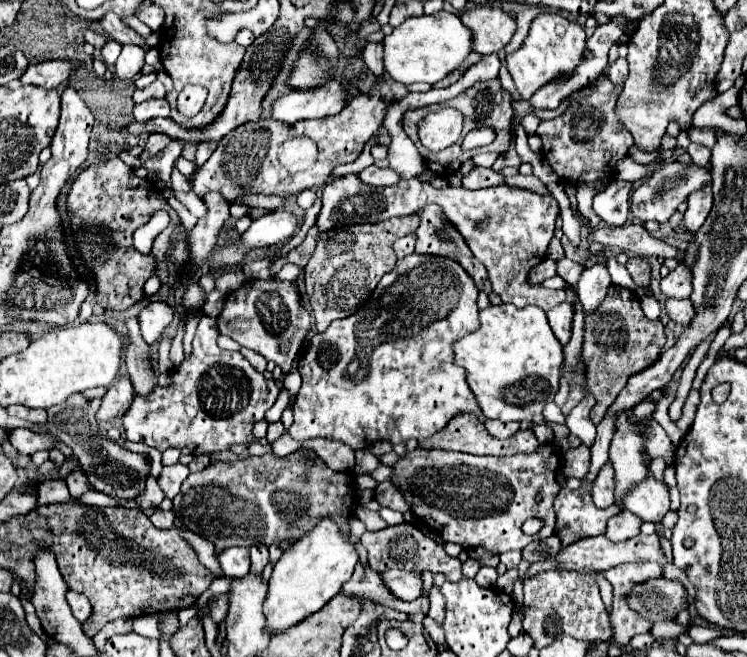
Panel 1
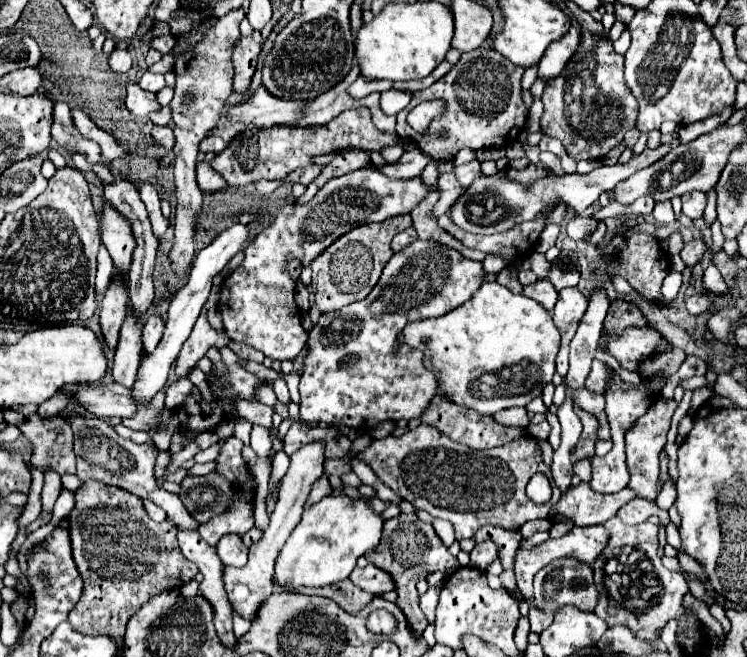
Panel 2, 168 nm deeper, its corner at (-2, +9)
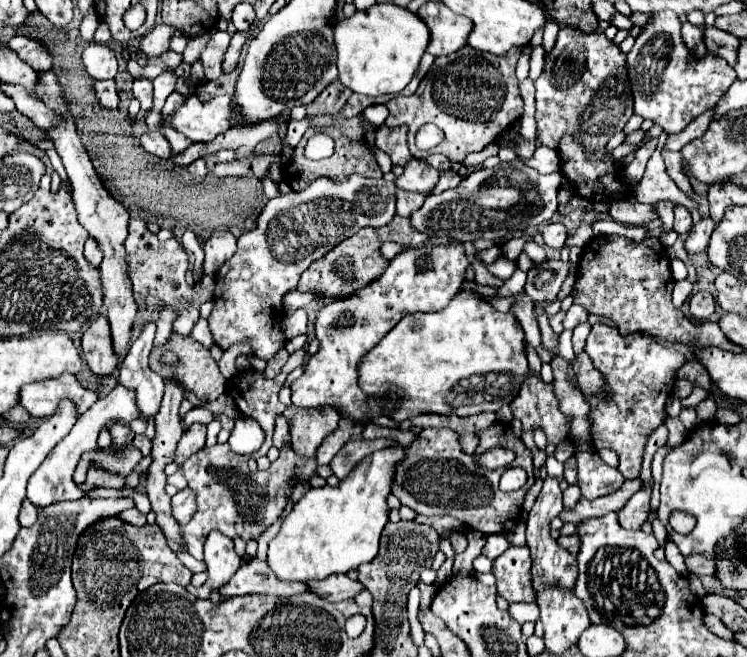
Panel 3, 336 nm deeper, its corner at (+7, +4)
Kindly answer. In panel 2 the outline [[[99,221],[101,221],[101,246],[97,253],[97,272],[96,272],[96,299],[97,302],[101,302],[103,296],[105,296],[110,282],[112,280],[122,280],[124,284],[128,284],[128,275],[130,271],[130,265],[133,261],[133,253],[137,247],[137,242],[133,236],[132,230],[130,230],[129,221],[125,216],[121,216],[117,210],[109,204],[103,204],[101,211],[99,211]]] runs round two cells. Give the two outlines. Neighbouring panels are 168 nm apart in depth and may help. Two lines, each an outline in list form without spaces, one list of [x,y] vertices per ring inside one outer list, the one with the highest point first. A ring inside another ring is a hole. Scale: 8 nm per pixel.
[[[106,203],[99,211],[99,221],[101,221],[101,242],[109,252],[113,263],[110,280],[119,279],[127,285],[133,253],[137,247],[129,221]]]
[[[101,244],[97,253],[97,272],[96,272],[96,299],[101,302],[108,287],[110,287],[110,277],[113,272],[113,263],[106,247]]]

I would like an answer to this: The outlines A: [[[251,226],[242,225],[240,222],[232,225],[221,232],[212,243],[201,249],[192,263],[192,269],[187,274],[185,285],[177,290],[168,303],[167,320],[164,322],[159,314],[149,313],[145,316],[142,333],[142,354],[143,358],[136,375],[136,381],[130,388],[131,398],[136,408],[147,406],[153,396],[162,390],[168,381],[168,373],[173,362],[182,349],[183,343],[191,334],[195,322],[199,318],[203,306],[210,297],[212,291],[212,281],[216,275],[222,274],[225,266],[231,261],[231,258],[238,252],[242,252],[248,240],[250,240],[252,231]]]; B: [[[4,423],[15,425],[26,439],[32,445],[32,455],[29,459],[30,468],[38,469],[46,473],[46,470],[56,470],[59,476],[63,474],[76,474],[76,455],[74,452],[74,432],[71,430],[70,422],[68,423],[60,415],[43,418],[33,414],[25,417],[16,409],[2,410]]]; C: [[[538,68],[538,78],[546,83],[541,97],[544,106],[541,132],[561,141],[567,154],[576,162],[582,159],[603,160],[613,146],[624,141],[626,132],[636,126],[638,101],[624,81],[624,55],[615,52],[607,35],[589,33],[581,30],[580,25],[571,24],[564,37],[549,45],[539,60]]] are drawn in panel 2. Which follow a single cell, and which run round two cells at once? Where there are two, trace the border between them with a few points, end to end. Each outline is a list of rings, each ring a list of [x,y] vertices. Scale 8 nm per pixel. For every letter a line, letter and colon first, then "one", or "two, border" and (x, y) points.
A: two, border (164, 322), (164, 329), (156, 346), (151, 352), (143, 356)
B: one
C: two, border (581, 30), (579, 43), (567, 63), (555, 76), (545, 82)

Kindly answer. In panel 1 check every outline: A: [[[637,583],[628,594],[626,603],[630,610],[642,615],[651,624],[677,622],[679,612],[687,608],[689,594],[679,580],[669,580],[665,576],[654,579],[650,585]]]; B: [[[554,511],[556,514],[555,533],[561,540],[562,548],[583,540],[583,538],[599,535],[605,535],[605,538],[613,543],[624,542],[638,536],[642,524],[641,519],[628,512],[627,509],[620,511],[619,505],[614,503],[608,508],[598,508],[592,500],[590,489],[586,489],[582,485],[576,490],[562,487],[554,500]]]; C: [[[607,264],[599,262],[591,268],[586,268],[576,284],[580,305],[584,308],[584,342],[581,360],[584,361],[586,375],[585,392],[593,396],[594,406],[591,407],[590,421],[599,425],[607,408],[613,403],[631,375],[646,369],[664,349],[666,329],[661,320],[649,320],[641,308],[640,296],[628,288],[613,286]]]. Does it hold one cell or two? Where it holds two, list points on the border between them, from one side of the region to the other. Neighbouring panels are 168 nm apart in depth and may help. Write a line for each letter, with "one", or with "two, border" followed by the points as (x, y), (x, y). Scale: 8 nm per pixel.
A: one
B: two, border (620, 511), (606, 522), (604, 534)
C: two, border (612, 285), (606, 291), (597, 308), (585, 316)

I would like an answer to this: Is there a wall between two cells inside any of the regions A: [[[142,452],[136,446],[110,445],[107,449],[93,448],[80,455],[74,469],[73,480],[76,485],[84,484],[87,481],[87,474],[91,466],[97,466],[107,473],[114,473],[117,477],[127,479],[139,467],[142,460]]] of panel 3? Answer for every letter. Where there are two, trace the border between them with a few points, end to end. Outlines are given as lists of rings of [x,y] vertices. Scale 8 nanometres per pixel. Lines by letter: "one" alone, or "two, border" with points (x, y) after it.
A: one

